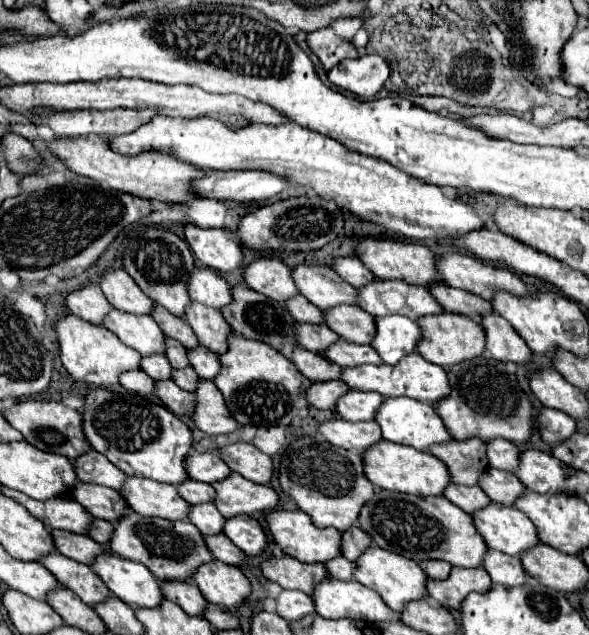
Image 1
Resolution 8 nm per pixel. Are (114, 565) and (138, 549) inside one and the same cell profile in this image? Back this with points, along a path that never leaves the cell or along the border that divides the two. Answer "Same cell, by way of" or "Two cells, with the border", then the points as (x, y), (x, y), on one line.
Two cells, with the border (110, 553), (144, 564), (161, 583)

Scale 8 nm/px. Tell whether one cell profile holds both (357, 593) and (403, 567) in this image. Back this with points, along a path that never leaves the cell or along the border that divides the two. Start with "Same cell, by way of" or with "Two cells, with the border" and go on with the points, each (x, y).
Two cells, with the border (354, 579), (363, 584), (363, 586), (371, 588), (371, 590), (380, 594), (385, 604), (389, 605), (389, 608), (400, 613)

